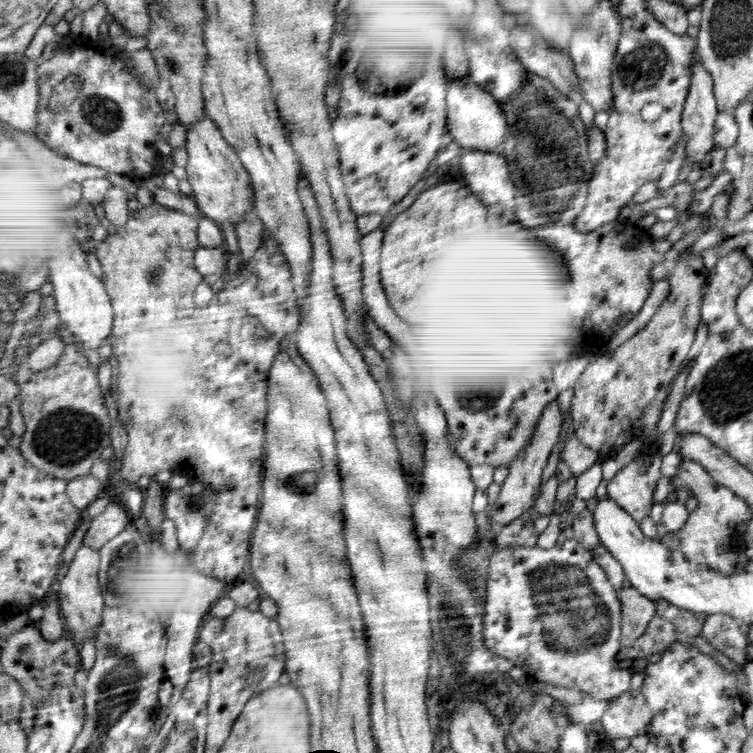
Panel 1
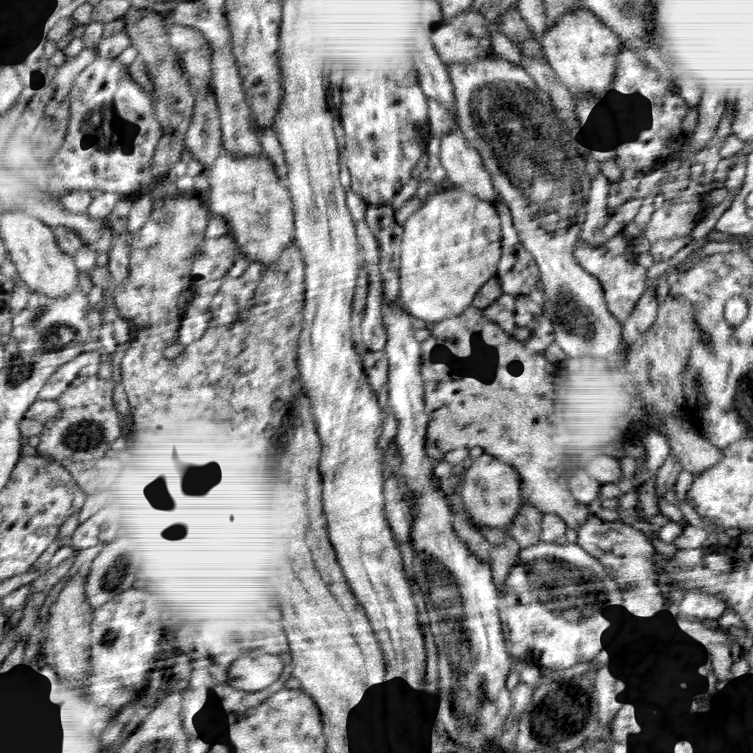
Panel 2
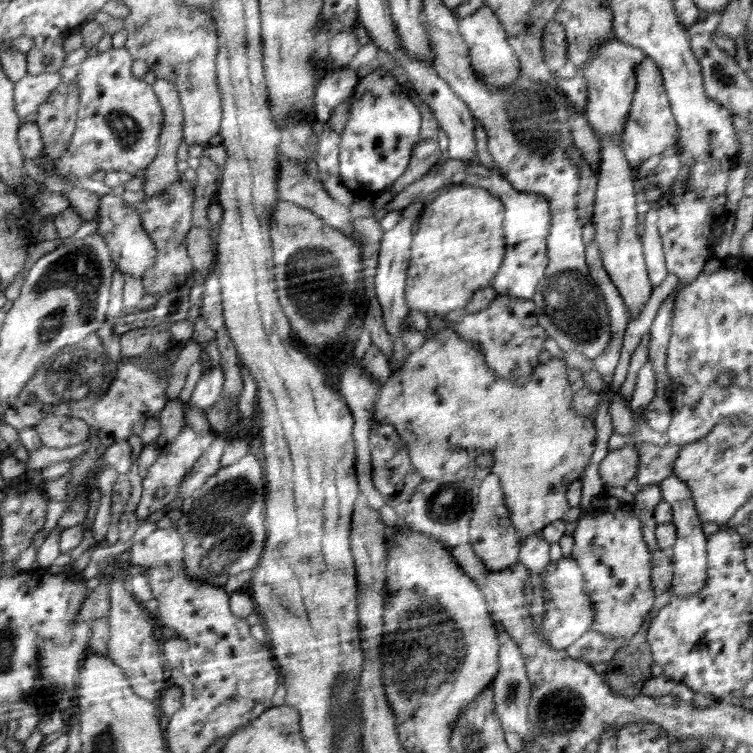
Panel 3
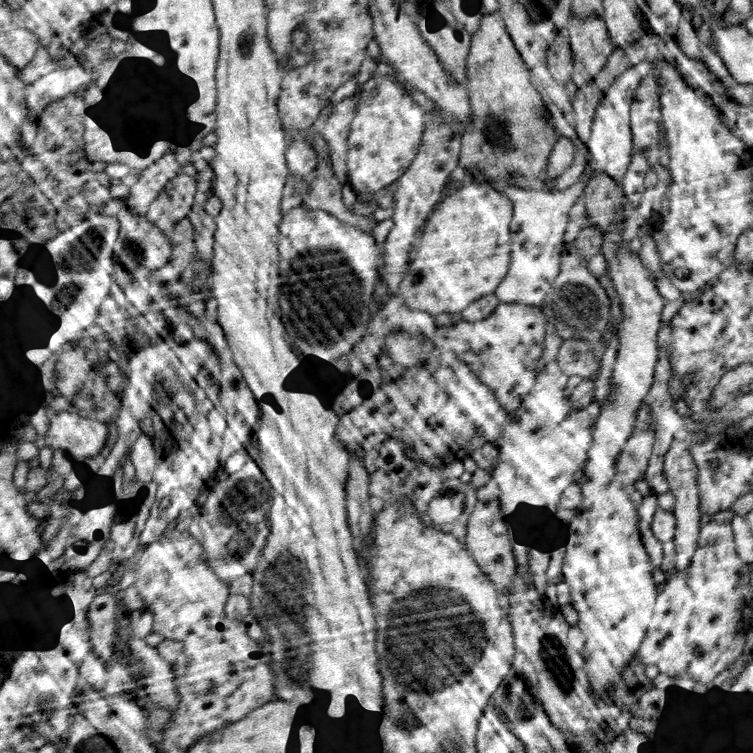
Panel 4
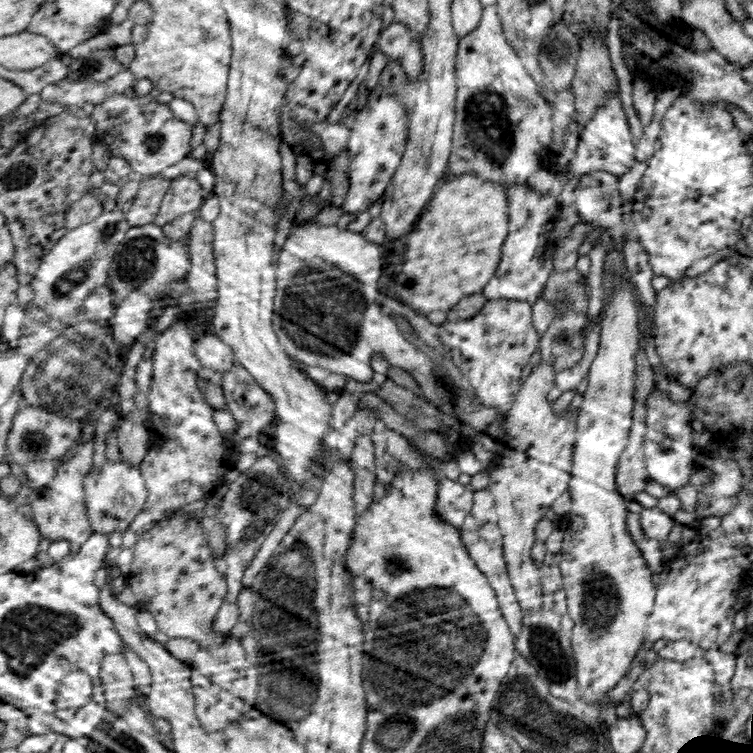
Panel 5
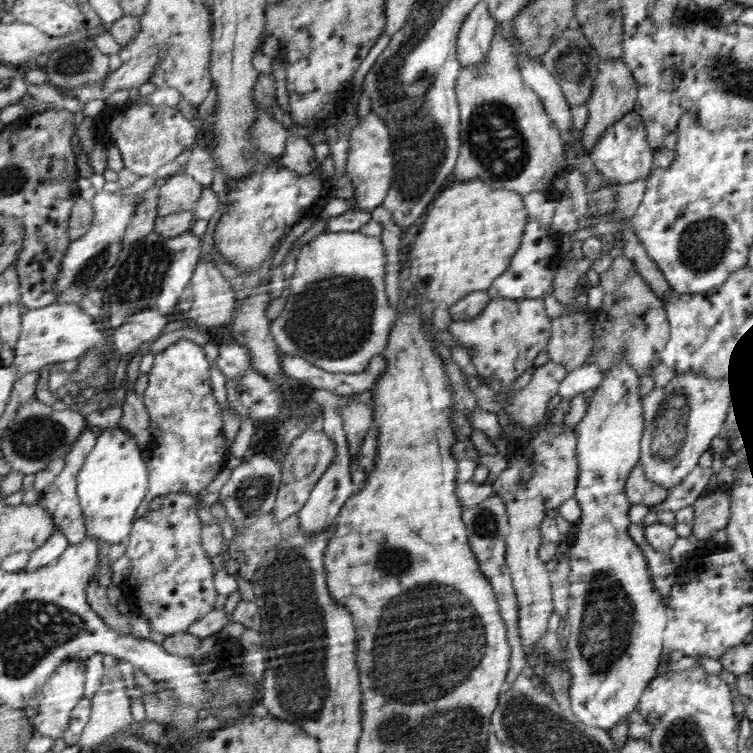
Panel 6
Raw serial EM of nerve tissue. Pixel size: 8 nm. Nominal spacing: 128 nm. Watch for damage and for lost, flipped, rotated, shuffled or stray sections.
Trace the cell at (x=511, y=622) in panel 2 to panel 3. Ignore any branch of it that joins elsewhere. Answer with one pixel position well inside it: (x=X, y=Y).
(x=567, y=611)

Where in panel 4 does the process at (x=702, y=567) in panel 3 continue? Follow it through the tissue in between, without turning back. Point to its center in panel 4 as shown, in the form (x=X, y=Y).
(x=680, y=469)

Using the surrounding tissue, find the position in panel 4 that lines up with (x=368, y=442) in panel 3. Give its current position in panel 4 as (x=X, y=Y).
(x=362, y=449)

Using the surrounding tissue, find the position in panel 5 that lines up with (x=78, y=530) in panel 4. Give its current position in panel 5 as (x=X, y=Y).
(x=62, y=527)

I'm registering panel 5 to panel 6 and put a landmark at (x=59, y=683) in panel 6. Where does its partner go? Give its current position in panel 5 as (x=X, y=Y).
(x=70, y=680)

